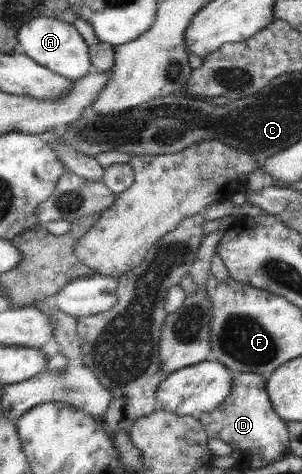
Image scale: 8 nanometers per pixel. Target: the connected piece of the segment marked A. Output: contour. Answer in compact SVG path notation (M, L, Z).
M34 18L32 22L28 22L26 26L20 28L16 37L18 37L20 51L40 66L52 70L70 82L83 78L93 66L90 60L89 46L73 23L57 18Z

